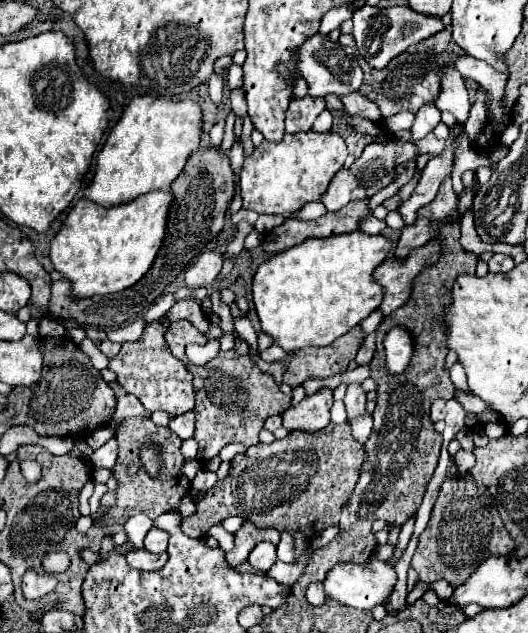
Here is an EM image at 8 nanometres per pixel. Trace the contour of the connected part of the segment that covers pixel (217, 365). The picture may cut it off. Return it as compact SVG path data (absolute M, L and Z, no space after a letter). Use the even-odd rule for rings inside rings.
M175 320L169 324L165 332L165 340L171 348L171 352L185 362L187 370L193 374L193 386L195 386L195 440L199 442L199 454L197 458L205 464L207 458L217 454L223 446L231 442L241 442L245 446L259 444L259 432L263 428L265 418L285 412L291 406L291 394L283 394L279 386L275 384L273 376L259 370L259 366L251 360L249 354L239 356L235 350L219 352L211 362L205 366L195 366L185 356L185 346L191 342L205 344L203 334L193 328L187 320ZM205 438L209 440L209 446L213 442L213 450L207 450L205 454Z

